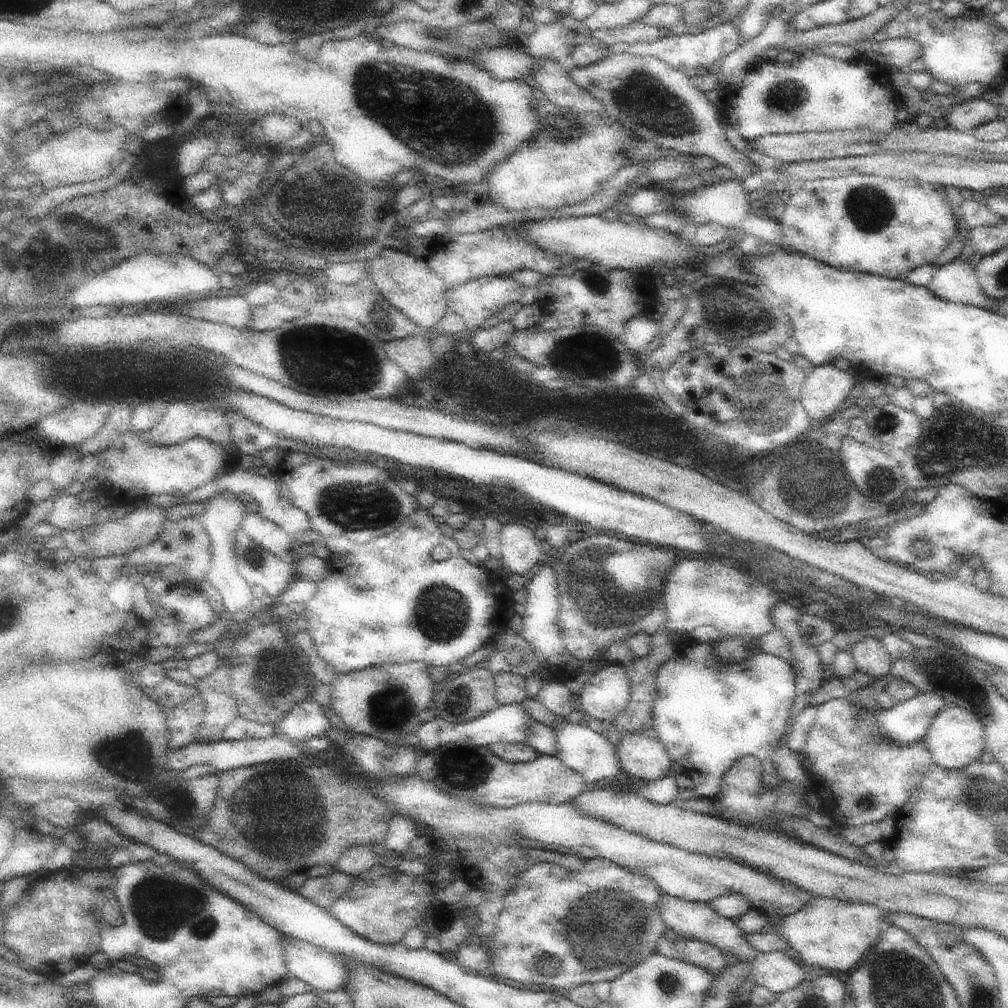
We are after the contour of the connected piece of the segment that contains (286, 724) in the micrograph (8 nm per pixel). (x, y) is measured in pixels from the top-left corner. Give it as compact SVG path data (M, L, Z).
M312 697L305 698L289 710L277 726L278 731L299 743L314 737L324 737L331 726L324 710L325 707Z

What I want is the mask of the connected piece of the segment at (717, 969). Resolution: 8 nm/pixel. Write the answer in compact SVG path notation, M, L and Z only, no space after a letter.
M670 933L664 934L658 941L657 952L671 959L700 965L717 976L726 965L725 954L717 946L703 940L673 936Z

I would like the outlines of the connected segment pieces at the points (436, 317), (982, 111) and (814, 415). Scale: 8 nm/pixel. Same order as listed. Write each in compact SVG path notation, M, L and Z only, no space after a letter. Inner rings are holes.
M384 247L373 259L366 262L368 276L372 278L381 295L404 316L418 326L433 330L446 312L444 281L422 258L406 250Z
M978 97L956 105L945 119L954 130L975 132L979 126L998 119L998 109L992 102Z
M832 363L809 369L800 400L812 420L824 420L846 409L846 398L857 385L855 372L843 371Z

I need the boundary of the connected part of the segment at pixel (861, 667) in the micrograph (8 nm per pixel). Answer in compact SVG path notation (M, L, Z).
M866 637L850 654L858 671L870 675L873 680L891 676L892 660L881 639Z

